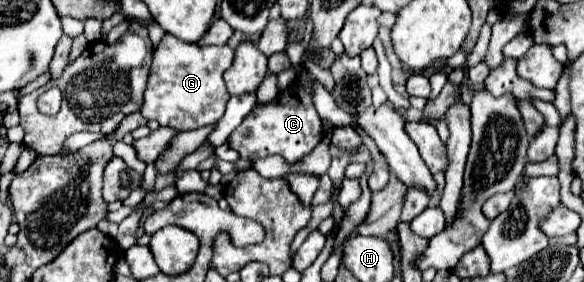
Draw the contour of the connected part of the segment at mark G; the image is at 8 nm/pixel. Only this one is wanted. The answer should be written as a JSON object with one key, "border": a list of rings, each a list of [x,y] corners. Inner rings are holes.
{"border":[[[166,35],[154,49],[154,61],[144,91],[144,103],[140,113],[146,119],[154,119],[160,125],[170,125],[180,131],[198,129],[216,123],[226,109],[230,93],[222,81],[222,73],[232,65],[234,49],[222,47],[198,47]]]}

